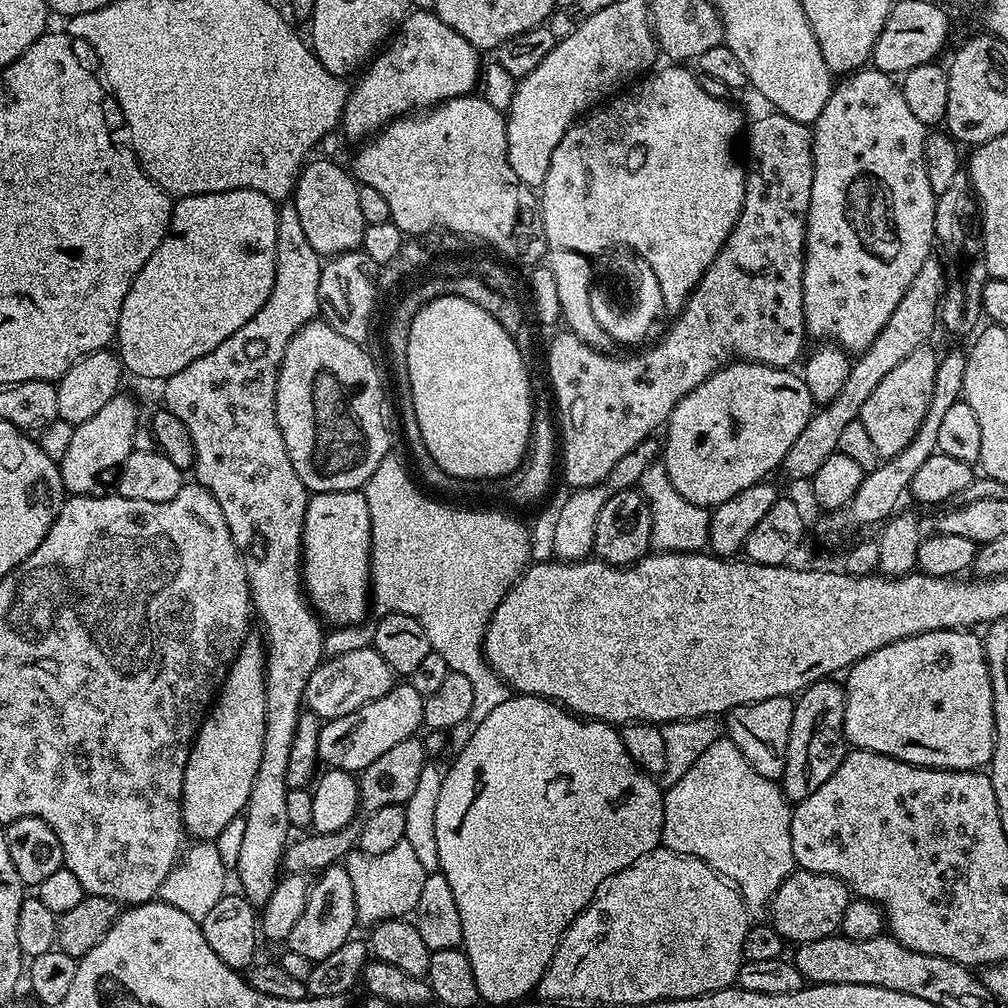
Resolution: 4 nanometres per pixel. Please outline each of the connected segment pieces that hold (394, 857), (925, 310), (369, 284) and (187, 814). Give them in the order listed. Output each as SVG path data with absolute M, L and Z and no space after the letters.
M408 841L398 842L391 850L373 856L353 850L344 857L342 867L350 874L356 918L361 925L371 926L381 920L395 920L415 913L426 873Z
M931 255L926 258L926 262L922 262L922 270L918 270L914 282L910 282L910 290L906 290L902 302L898 302L898 306L894 308L890 322L882 328L882 334L878 334L872 345L852 360L850 378L846 378L842 394L838 394L838 398L834 398L830 403L817 407L812 413L810 422L806 422L802 434L798 434L794 446L786 450L782 472L785 472L790 479L811 481L812 476L818 474L818 469L825 464L826 458L830 458L830 454L837 451L838 437L842 435L842 430L848 423L858 419L866 398L874 394L878 382L882 382L882 378L886 378L886 374L890 374L890 370L894 370L894 366L898 366L902 358L910 358L914 350L929 343L928 335L938 328L941 297L946 291L944 264L936 259L935 255Z
M363 250L343 252L337 256L325 259L320 269L318 294L320 295L320 316L330 327L338 330L342 338L350 338L350 342L363 345L364 339L372 332L372 315L376 312L376 296L378 297L377 276L381 265L370 258Z
M249 635L192 741L180 809L184 831L193 841L215 841L216 835L226 831L228 823L235 816L237 819L248 805L250 786L254 786L254 774L258 774L258 762L262 762L262 738L266 734L265 651L265 641L259 635Z

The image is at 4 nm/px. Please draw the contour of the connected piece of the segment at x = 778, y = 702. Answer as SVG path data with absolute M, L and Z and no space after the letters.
M787 696L766 698L746 706L731 708L726 714L726 736L742 750L742 758L767 780L779 781L786 770L786 746L790 742L790 722L794 718L793 701Z

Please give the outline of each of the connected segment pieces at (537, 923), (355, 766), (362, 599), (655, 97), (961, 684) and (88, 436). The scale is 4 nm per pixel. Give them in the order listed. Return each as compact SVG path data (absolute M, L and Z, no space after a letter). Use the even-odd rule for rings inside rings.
M512 694L502 706L482 718L482 726L474 733L466 748L455 753L452 765L443 773L438 806L434 817L437 831L439 872L450 882L454 902L458 902L458 918L462 918L462 950L470 958L470 970L474 970L474 986L478 986L481 1001L488 1004L512 1004L523 996L531 997L536 983L550 966L554 954L564 937L564 931L576 917L596 899L602 886L612 877L638 862L655 848L661 847L660 835L664 829L664 792L661 785L637 766L626 754L619 731L602 720L581 718L559 705L554 700L543 700L541 696Z
M396 682L388 694L382 698L370 701L368 705L362 706L354 713L346 714L345 717L336 717L333 720L321 723L320 737L318 738L318 754L321 761L329 769L337 768L343 772L359 774L364 771L370 762L377 758L382 758L386 750L391 750L393 746L398 746L398 742L406 742L417 735L416 731L421 731L424 723L424 696L414 690L410 682Z
M363 491L315 493L306 506L302 534L302 583L308 603L325 625L360 626L368 608L370 612L371 582L372 519Z
M657 67L651 74L637 79L627 90L621 91L619 94L603 101L599 106L591 109L583 118L571 124L566 130L566 134L562 134L562 142L558 142L558 146L554 146L554 154L550 154L550 170L546 170L546 182L539 193L539 196L541 195L540 204L544 207L544 216L542 216L544 236L548 239L546 264L547 267L552 269L554 283L558 285L558 302L560 303L560 314L563 323L566 325L567 331L572 332L578 338L582 338L582 342L586 342L591 348L596 348L600 352L611 353L614 348L614 341L604 335L601 328L596 327L594 310L590 310L590 286L594 279L594 260L591 260L591 256L593 258L599 257L601 254L615 249L612 248L615 244L624 244L620 246L631 250L637 256L641 256L658 273L667 311L675 314L683 310L685 302L688 301L688 296L698 286L702 274L706 274L706 270L722 250L726 238L734 230L736 219L739 218L744 205L744 178L746 172L741 161L739 164L736 161L735 154L732 153L732 147L735 146L736 139L739 136L741 139L742 136L739 110L731 108L731 103L728 100L710 98L710 94L706 94L706 90L702 90L699 79L695 75L692 77L684 69L687 67L668 67L672 68ZM692 212L704 212L704 221L699 224Z
M943 628L942 630L934 630L933 632L927 632L926 634L918 634L917 636L911 636L910 638L902 638L898 642L890 642L886 646L882 646L878 650L874 650L870 654L866 654L866 658L862 658L853 664L851 668L847 669L846 677L843 681L844 697L846 698L846 710L844 711L844 739L853 749L859 750L865 748L871 752L877 752L883 756L889 756L894 758L898 762L906 762L907 764L913 764L915 768L941 768L947 772L975 772L977 770L984 770L992 763L992 755L994 754L994 746L996 745L996 723L994 722L994 690L992 689L992 683L990 682L990 670L988 669L988 660L984 656L984 641L977 633L972 630L961 630L959 628Z
M118 394L94 414L94 418L86 418L86 422L73 427L73 437L66 454L59 460L60 473L64 490L68 496L87 496L95 493L100 484L100 476L108 471L119 469L121 464L133 452L132 443L135 430L138 427L136 420L136 404L125 394Z

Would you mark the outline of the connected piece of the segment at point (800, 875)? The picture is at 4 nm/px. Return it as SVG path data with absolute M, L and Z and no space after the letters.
M793 870L774 894L770 905L770 923L774 930L778 930L780 937L792 946L835 936L840 931L842 914L846 914L849 899L848 888L838 878L817 872Z

